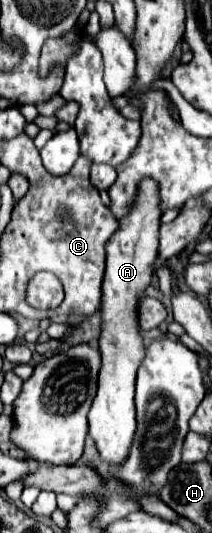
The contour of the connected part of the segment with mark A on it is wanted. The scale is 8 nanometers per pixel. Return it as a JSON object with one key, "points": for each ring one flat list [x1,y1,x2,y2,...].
{"points":[[143,181,143,193,139,193,139,205,131,209,127,221,119,221,121,227,107,243,107,277,103,281,103,329,99,339,99,349,103,365,99,371,99,391,89,411,89,435,95,447,109,467,119,467,127,461,133,437,137,431,135,415,135,373,139,361,143,361,143,339,139,335,139,325,135,325,135,303,143,297,145,287,151,281,157,261,159,247,159,197,155,197,155,185]]}

